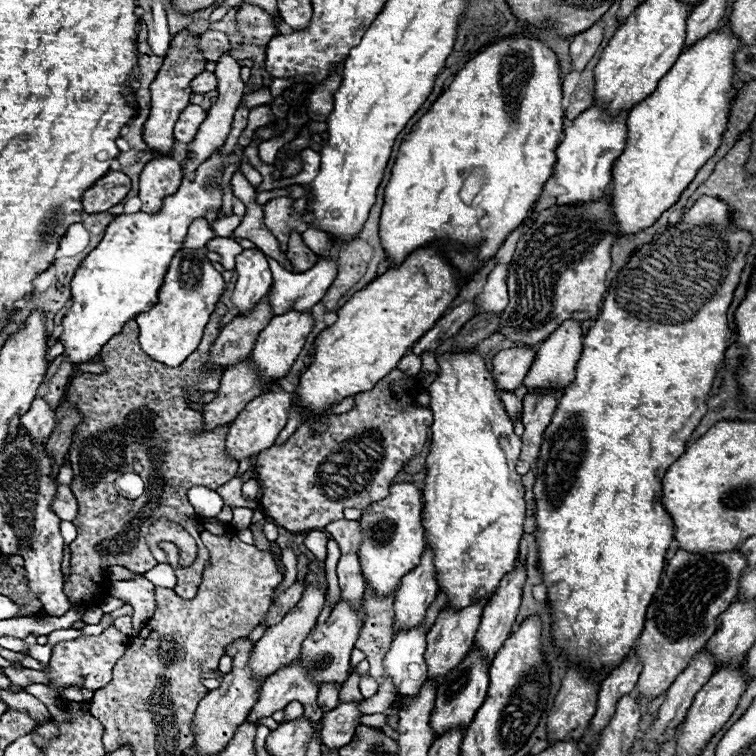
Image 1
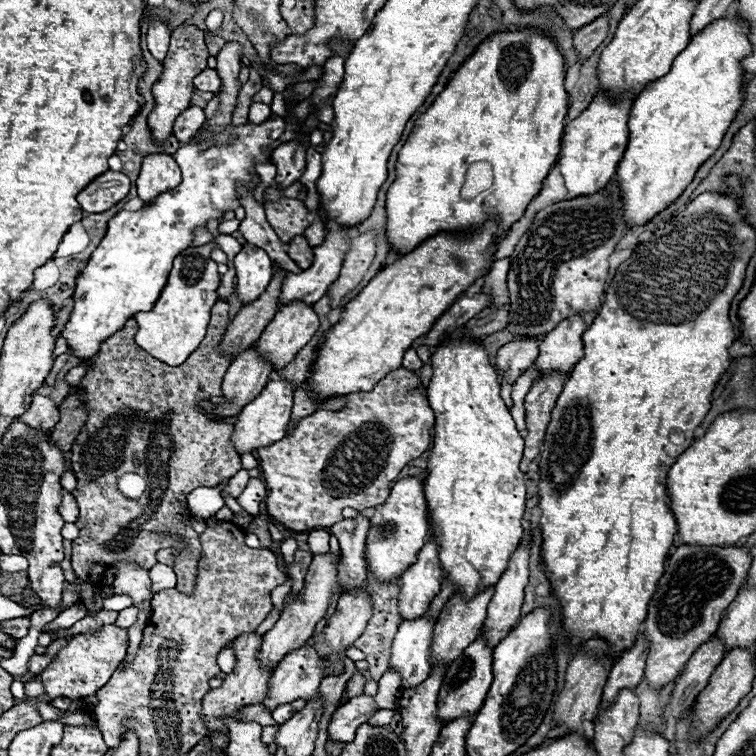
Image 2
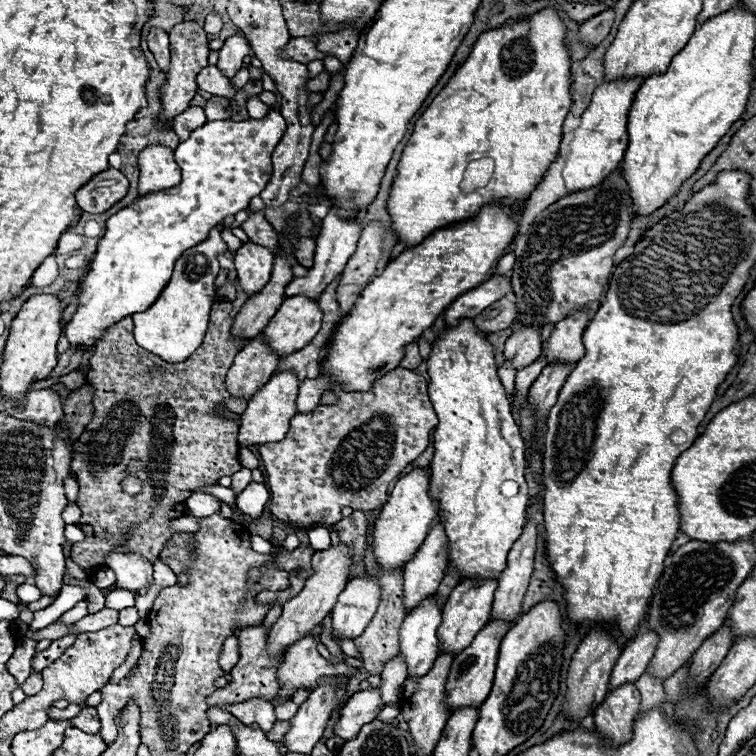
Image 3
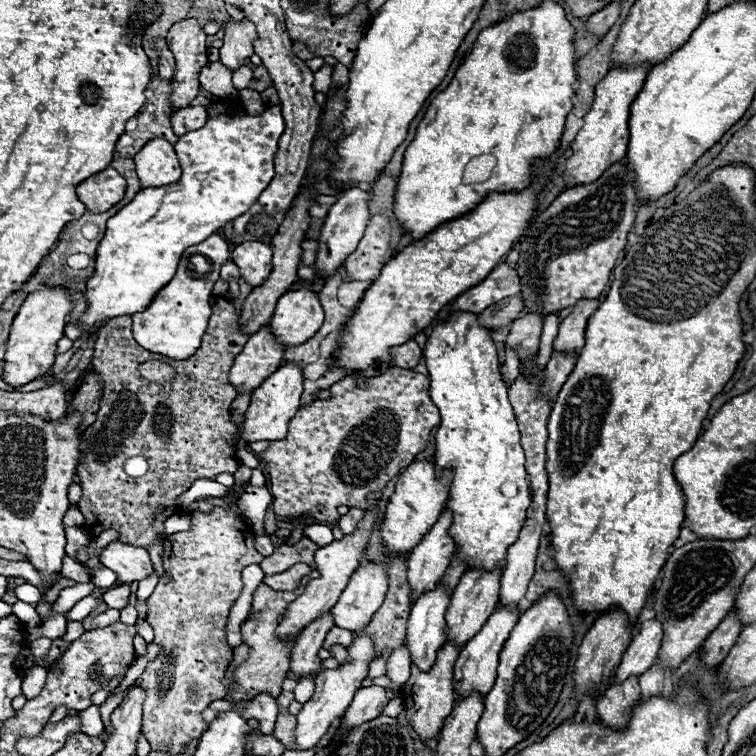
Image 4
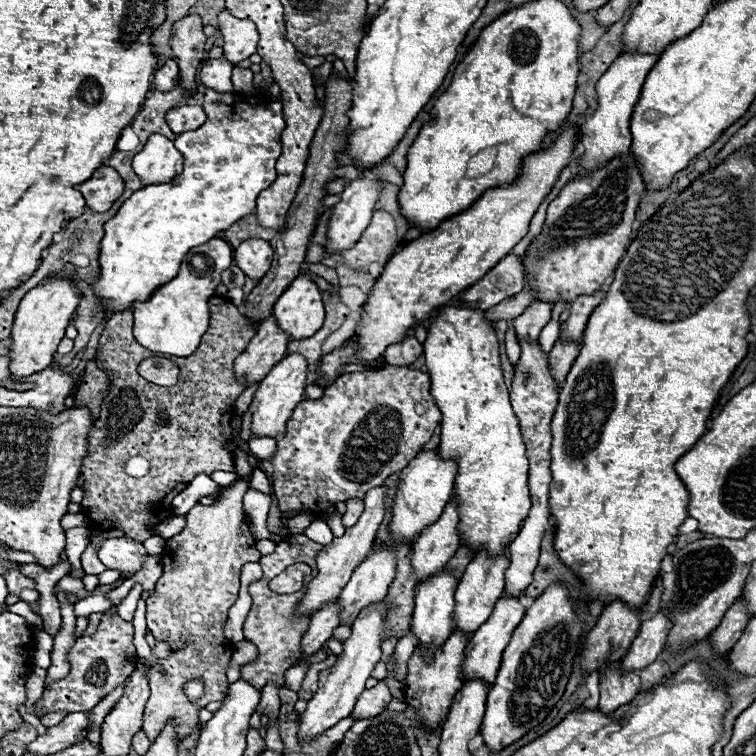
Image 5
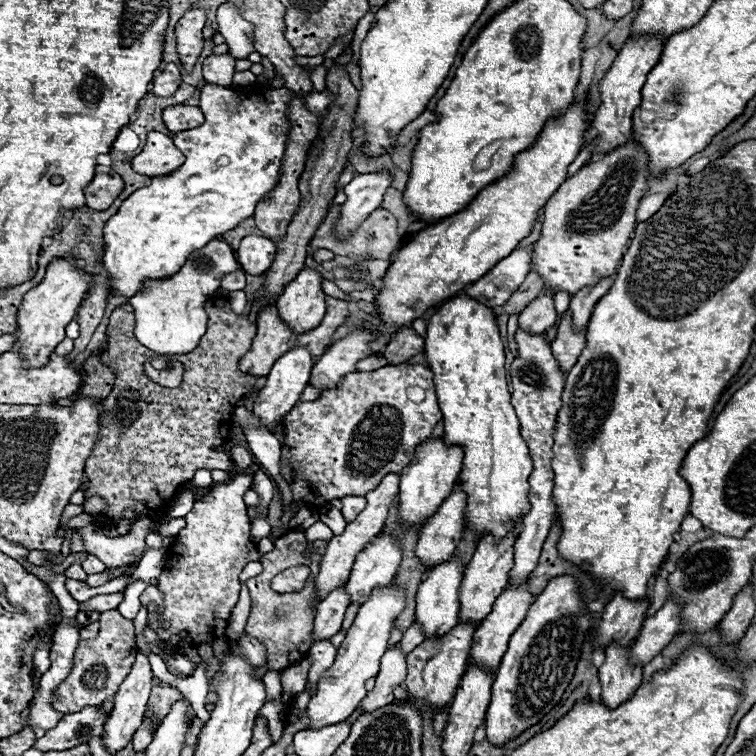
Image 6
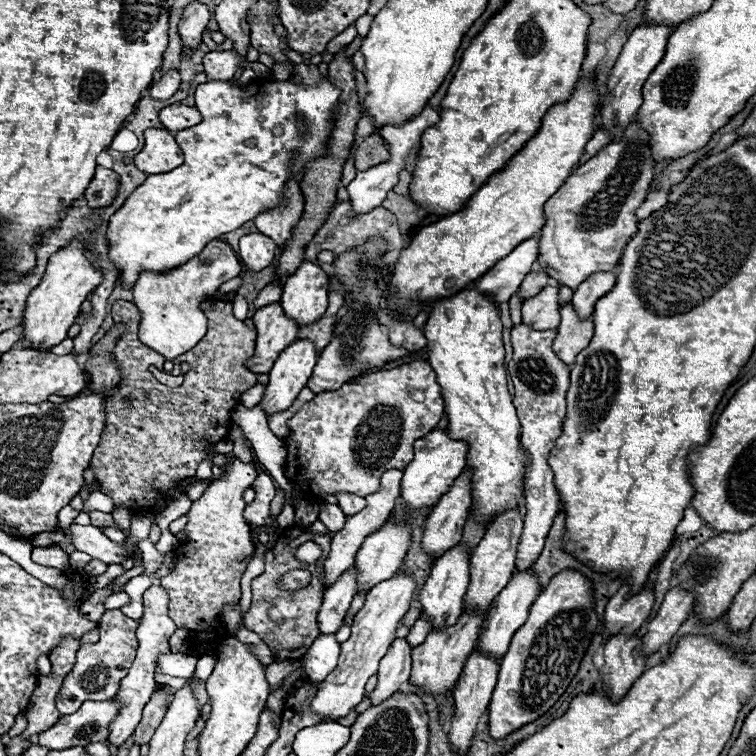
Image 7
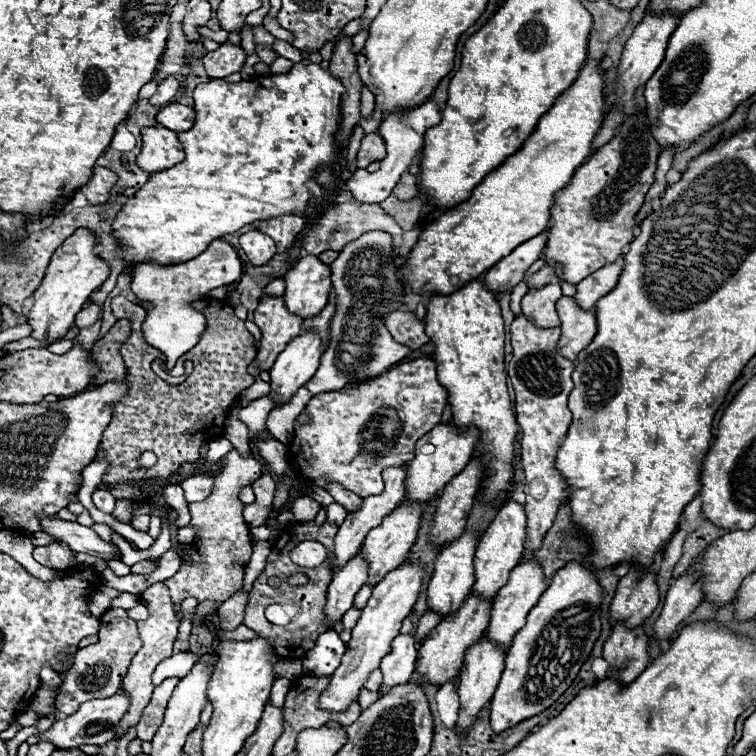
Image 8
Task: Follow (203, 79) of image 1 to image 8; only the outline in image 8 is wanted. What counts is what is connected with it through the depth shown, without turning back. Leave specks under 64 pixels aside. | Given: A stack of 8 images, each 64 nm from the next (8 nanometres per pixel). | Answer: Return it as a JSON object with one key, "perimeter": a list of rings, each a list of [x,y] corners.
{"perimeter":[[[222,42],[218,50],[204,56],[204,68],[210,78],[224,78],[234,72],[240,72],[246,62],[246,52],[230,42]]]}

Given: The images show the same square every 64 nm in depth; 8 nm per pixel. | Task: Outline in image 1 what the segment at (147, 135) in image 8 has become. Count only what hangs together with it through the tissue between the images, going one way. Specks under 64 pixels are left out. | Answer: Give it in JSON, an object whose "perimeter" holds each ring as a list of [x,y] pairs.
{"perimeter":[[[170,156],[150,160],[140,174],[140,200],[144,212],[156,212],[160,200],[176,192],[182,180],[182,168],[178,160]]]}

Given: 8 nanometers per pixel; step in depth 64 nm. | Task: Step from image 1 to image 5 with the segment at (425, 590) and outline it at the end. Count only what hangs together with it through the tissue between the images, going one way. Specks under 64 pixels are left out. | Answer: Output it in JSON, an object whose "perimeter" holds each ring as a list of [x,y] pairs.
{"perimeter":[[[454,496],[446,506],[442,516],[422,530],[412,550],[412,566],[416,568],[416,578],[420,582],[428,580],[440,572],[460,546],[458,536],[458,498]]]}

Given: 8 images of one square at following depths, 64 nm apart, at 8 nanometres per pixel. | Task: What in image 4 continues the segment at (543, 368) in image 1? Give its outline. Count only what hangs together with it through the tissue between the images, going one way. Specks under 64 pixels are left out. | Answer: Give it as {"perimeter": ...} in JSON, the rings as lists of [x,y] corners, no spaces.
{"perimeter":[[[602,298],[594,300],[578,300],[572,314],[560,322],[558,336],[554,340],[554,350],[568,350],[580,354],[580,348],[584,346],[584,332],[586,332],[586,322],[592,316],[592,312],[602,304]]]}

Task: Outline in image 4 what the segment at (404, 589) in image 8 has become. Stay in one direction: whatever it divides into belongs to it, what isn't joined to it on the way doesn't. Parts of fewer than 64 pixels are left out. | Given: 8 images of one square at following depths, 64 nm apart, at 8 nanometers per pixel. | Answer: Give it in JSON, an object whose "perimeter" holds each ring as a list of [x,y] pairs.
{"perimeter":[[[358,630],[354,634],[356,638],[352,640],[352,644],[348,646],[348,662],[344,662],[342,666],[334,668],[334,670],[322,670],[316,676],[316,692],[314,696],[304,704],[304,708],[298,712],[298,726],[296,726],[296,744],[300,750],[310,750],[314,748],[320,738],[328,732],[328,728],[332,726],[332,722],[336,718],[342,718],[354,698],[354,694],[362,688],[362,680],[368,676],[368,668],[370,662],[376,658],[376,650],[374,650],[374,642],[372,638],[362,630]]]}

